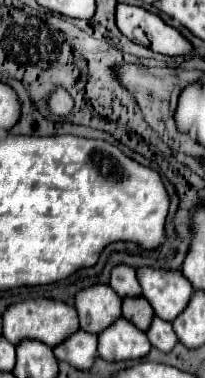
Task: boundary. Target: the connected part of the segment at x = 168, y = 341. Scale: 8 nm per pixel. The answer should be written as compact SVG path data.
M153 317L153 323L151 323L149 331L147 331L147 337L149 337L151 345L157 347L163 353L171 353L173 347L177 345L177 335L175 335L171 323L167 323L167 321L159 319L159 317Z

